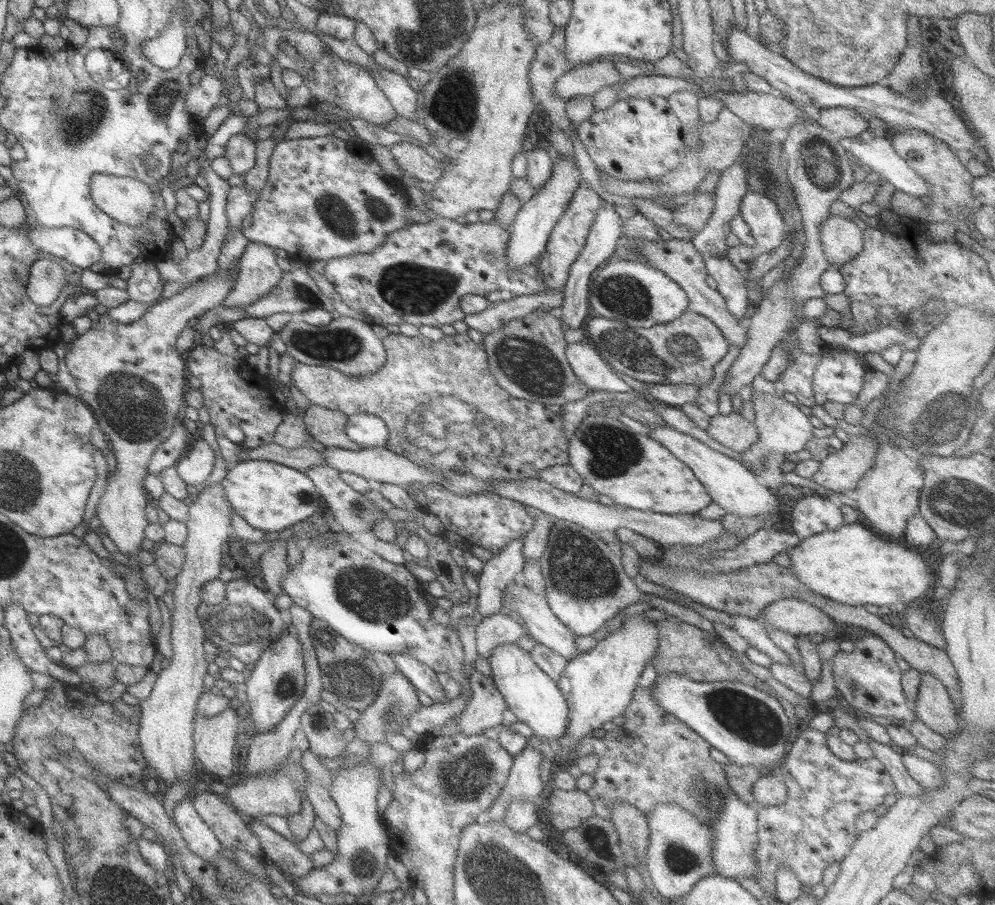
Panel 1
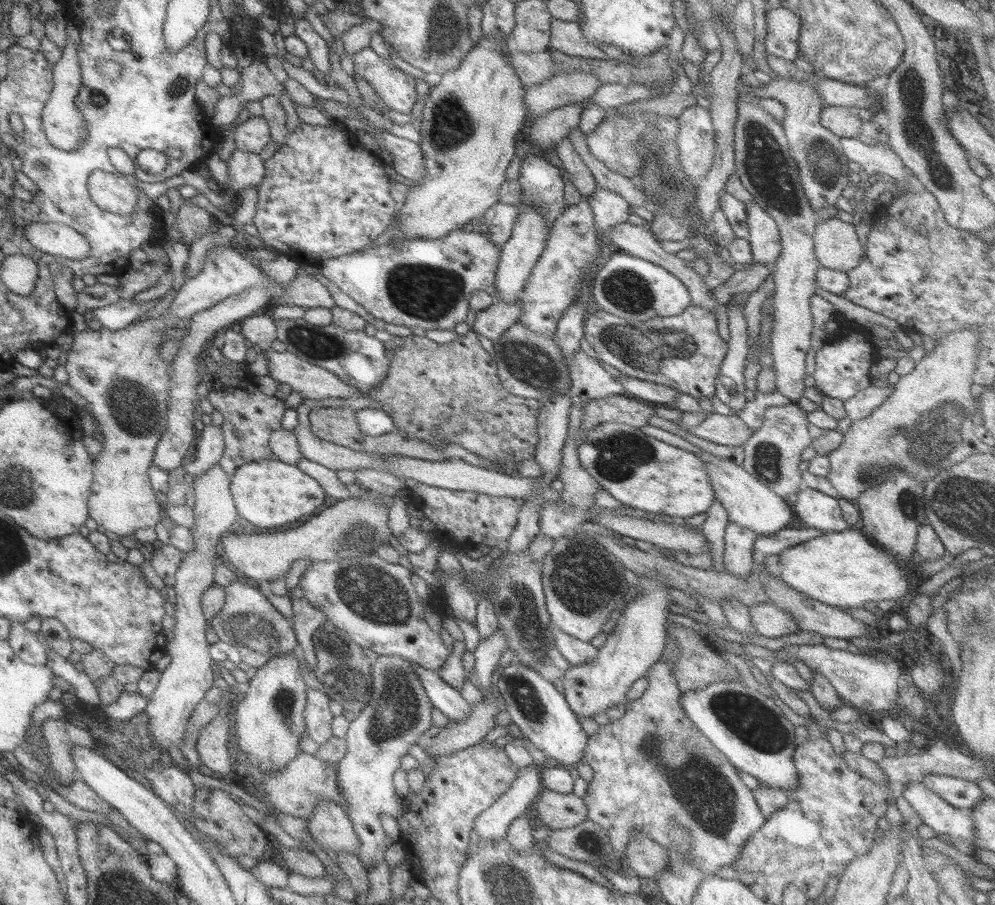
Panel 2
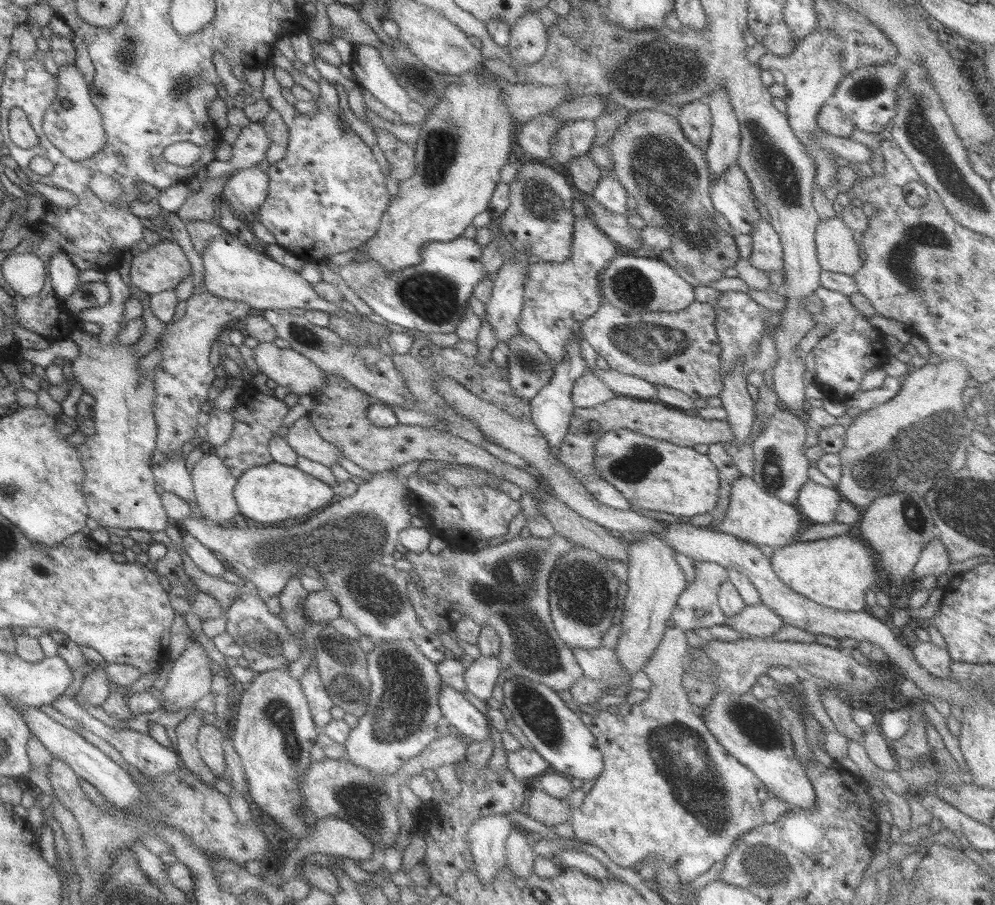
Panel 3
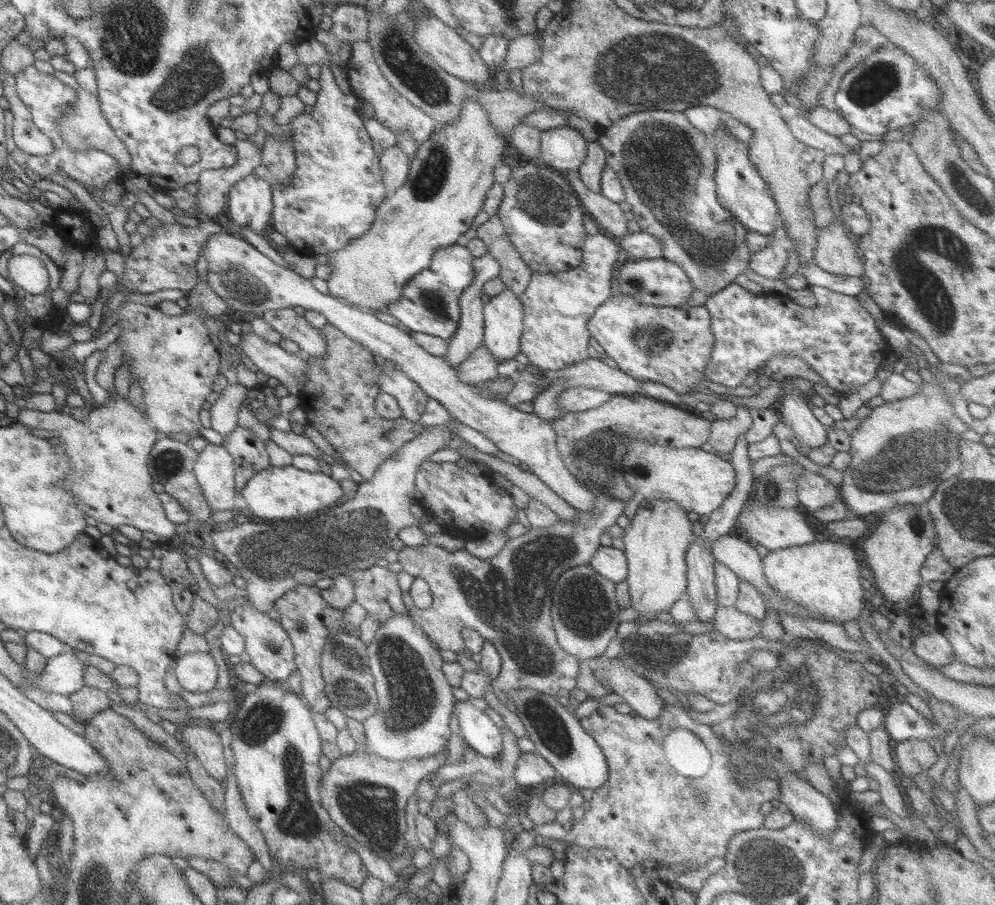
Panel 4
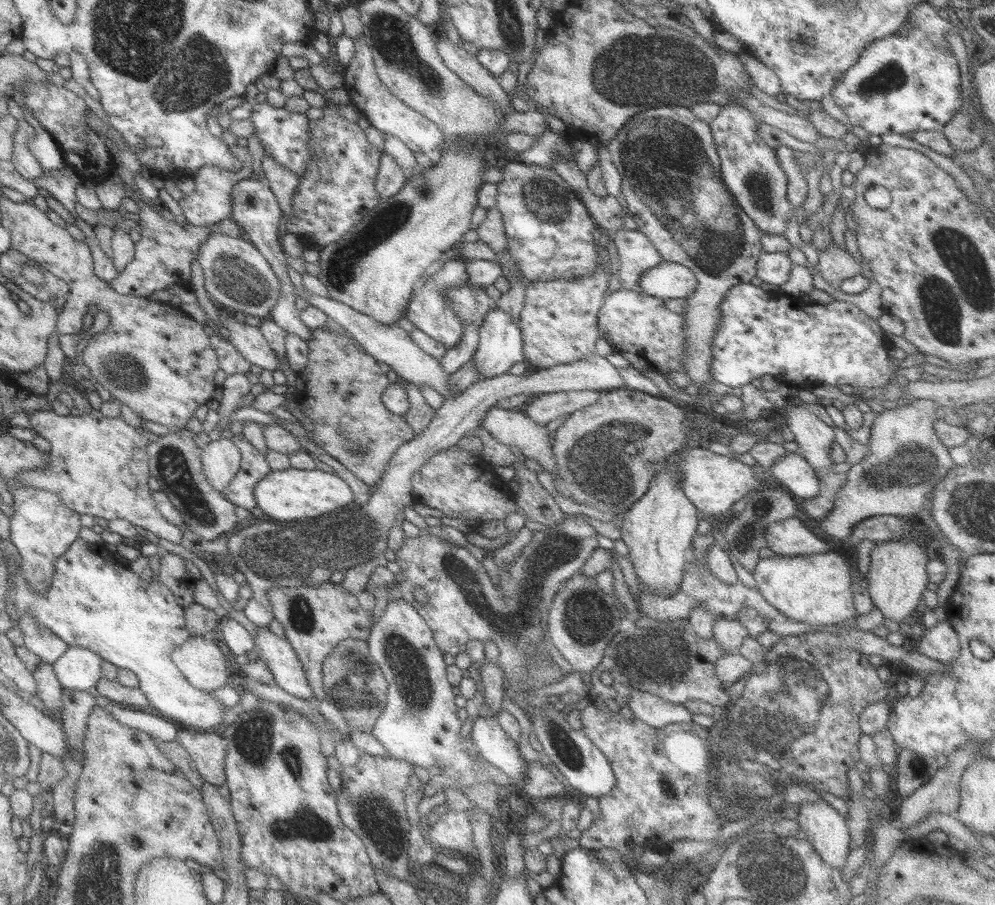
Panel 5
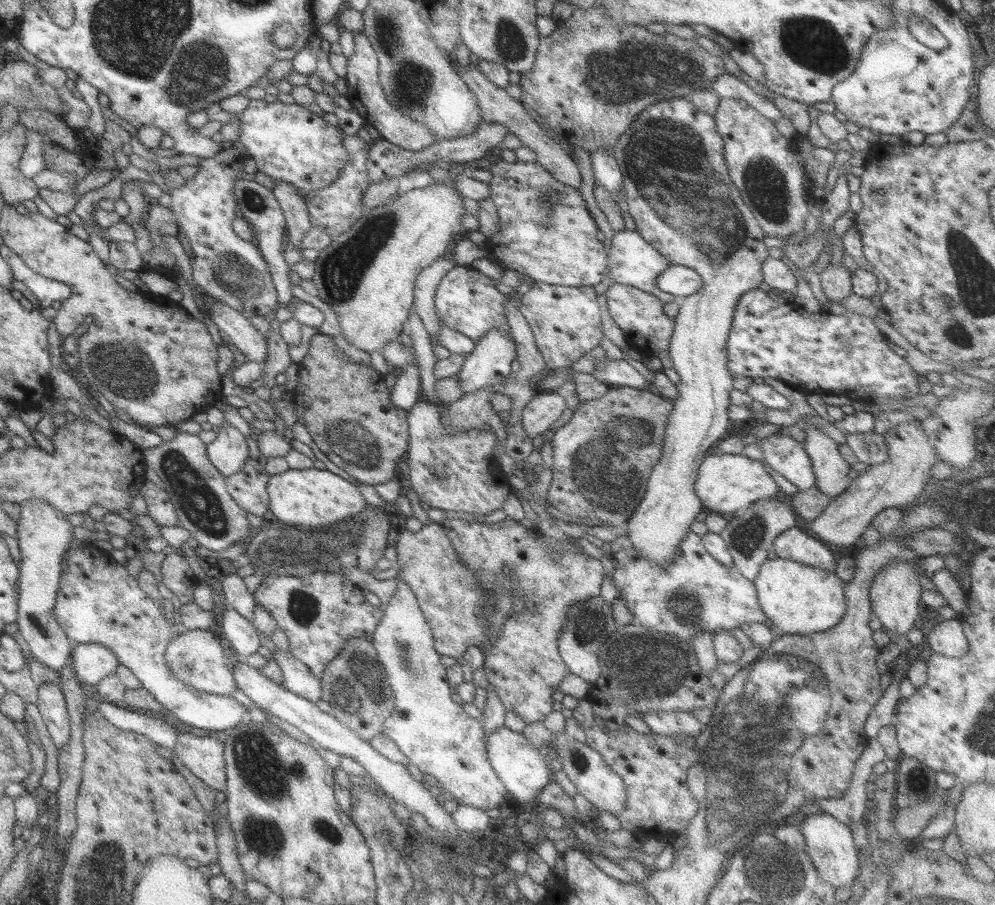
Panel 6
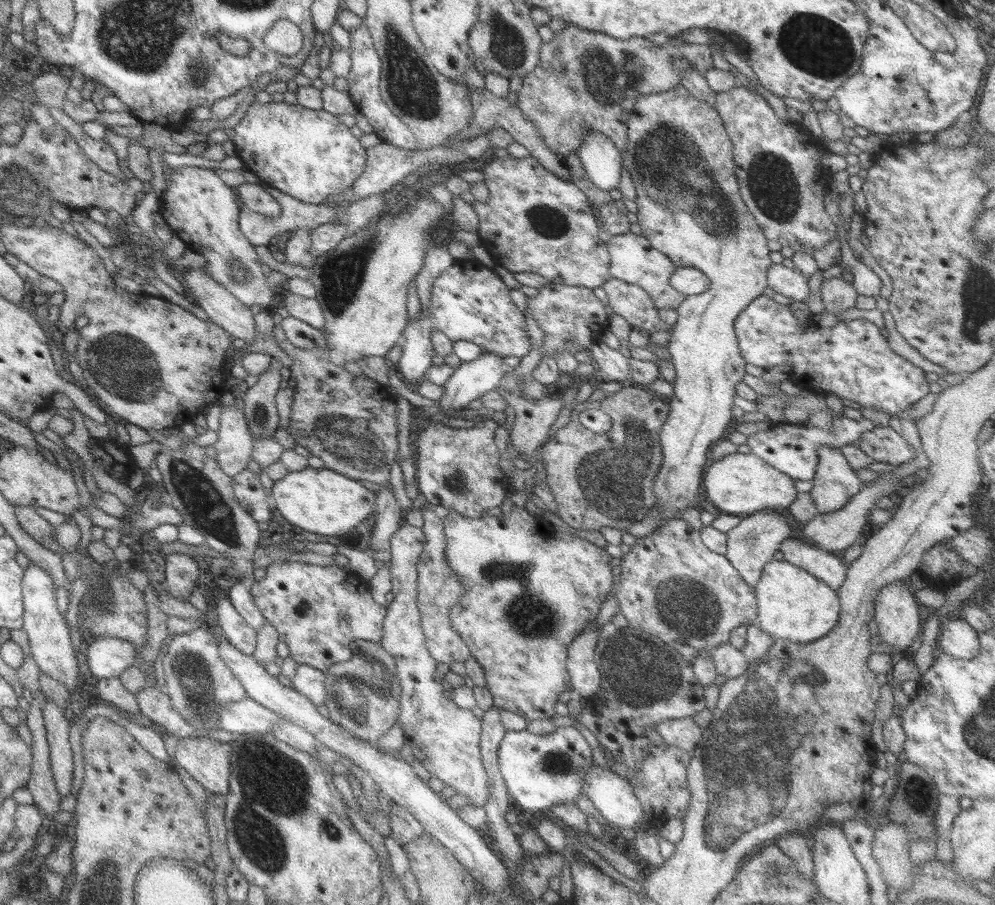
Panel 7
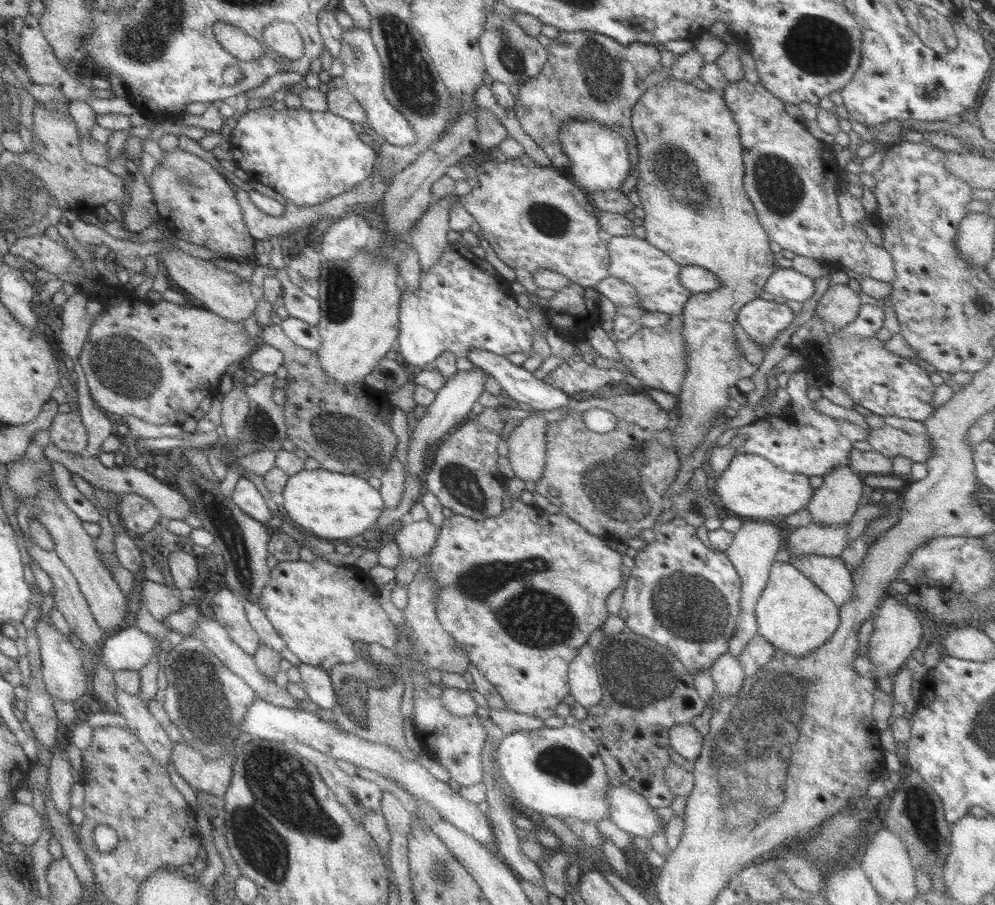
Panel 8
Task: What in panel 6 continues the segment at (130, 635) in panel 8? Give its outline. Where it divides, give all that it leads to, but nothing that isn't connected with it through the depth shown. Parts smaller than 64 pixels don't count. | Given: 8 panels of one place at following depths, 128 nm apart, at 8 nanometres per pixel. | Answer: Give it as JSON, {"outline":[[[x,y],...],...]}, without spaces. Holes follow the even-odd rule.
{"outline":[[[73,644],[69,659],[75,678],[85,686],[114,674],[119,665],[115,655],[100,644]]]}

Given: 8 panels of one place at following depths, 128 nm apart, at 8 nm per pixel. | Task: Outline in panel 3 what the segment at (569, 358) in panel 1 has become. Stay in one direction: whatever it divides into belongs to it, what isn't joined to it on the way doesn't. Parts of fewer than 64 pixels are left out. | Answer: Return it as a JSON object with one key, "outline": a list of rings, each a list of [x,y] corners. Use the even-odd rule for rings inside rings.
{"outline":[[[586,368],[583,374],[575,379],[571,390],[571,401],[574,409],[589,409],[614,397],[615,394],[589,368]]]}

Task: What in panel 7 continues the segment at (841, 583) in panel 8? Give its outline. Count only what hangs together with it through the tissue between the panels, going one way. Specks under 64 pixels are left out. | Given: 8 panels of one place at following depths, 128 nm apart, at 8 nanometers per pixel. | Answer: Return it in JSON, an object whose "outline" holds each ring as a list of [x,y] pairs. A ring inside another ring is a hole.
{"outline":[[[790,536],[781,542],[778,550],[784,562],[806,570],[831,590],[836,591],[841,586],[846,569],[842,559],[837,560],[831,553]]]}

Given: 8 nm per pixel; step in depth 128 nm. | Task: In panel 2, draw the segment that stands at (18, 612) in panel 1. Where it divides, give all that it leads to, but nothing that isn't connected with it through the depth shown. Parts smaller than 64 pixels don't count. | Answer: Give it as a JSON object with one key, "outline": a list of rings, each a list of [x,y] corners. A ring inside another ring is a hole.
{"outline":[[[11,622],[9,636],[6,639],[13,654],[28,665],[45,665],[47,653],[41,642],[37,641],[35,633],[23,628],[23,622]]]}

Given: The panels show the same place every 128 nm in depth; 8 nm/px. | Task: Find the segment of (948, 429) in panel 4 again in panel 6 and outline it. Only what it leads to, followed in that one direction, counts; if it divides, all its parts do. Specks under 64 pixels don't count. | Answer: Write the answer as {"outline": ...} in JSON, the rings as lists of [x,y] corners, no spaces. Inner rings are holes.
{"outline":[[[913,420],[881,434],[887,445],[888,459],[881,464],[868,465],[857,477],[849,479],[847,490],[829,499],[827,506],[811,521],[811,536],[833,546],[852,546],[878,512],[890,508],[905,510],[916,503],[927,478],[931,477],[929,467],[939,462],[920,425]]]}

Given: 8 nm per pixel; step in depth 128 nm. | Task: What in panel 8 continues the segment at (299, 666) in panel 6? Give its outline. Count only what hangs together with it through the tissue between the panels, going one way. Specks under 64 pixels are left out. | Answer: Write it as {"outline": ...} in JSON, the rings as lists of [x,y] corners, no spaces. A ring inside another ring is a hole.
{"outline":[[[303,663],[296,667],[301,680],[298,685],[307,694],[304,702],[311,707],[317,706],[319,709],[335,708],[336,694],[326,671]]]}

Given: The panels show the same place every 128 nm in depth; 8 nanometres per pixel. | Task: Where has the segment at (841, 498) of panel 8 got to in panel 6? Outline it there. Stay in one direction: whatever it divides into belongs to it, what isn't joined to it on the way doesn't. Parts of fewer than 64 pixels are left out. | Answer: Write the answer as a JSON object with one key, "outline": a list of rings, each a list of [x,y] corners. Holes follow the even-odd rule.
{"outline":[[[807,426],[805,432],[802,445],[812,466],[814,487],[827,498],[835,498],[849,486],[849,465],[841,458],[838,444],[817,426]]]}

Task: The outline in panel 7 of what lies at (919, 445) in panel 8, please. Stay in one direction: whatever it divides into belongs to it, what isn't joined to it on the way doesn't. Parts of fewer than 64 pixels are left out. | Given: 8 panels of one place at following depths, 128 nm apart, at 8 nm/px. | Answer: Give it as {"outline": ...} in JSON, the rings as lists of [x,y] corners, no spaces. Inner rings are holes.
{"outline":[[[875,426],[852,443],[874,462],[898,465],[915,459],[915,450],[891,427]]]}

